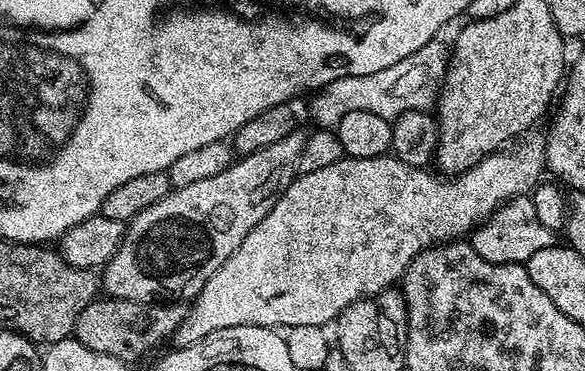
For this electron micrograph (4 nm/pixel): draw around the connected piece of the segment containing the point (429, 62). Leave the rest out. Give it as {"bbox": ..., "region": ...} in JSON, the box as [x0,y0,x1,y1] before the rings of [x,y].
{"bbox":[310,40,447,128],"region":[[[442,40],[429,42],[424,44],[424,48],[412,52],[412,56],[404,56],[404,60],[399,60],[398,63],[392,64],[380,72],[372,72],[372,76],[344,76],[340,80],[332,80],[311,97],[314,99],[310,102],[310,118],[314,121],[315,127],[334,128],[348,112],[376,112],[376,116],[384,116],[393,120],[409,110],[429,111],[438,101],[447,65],[447,43],[445,46]]]}

